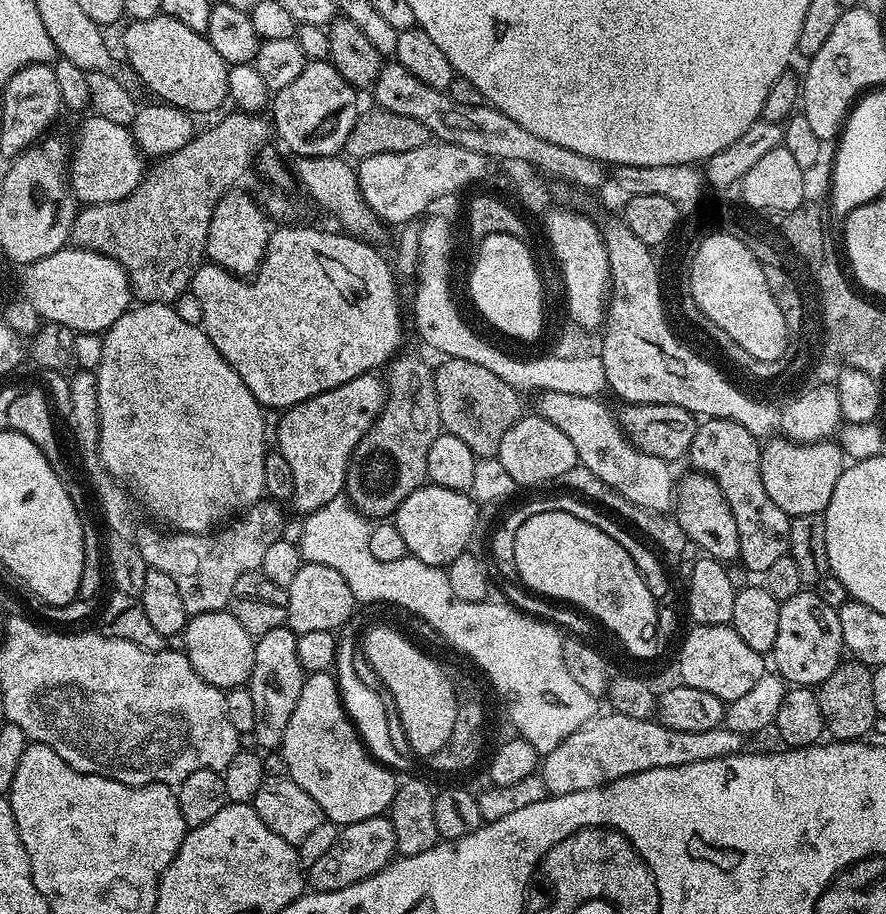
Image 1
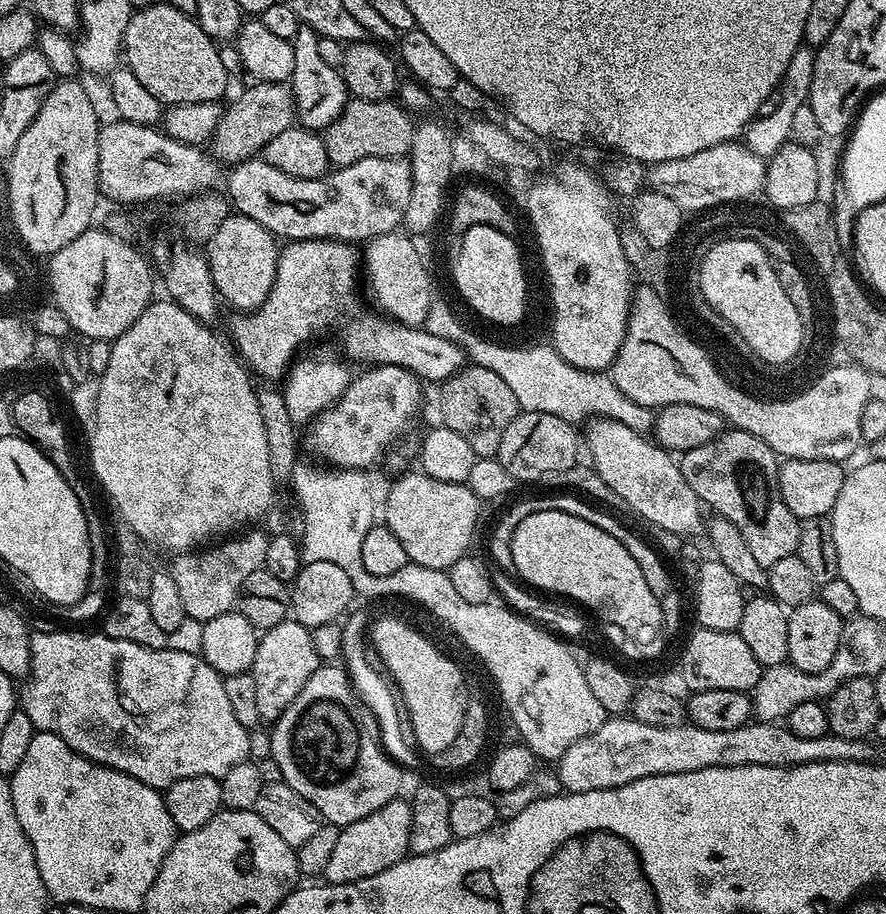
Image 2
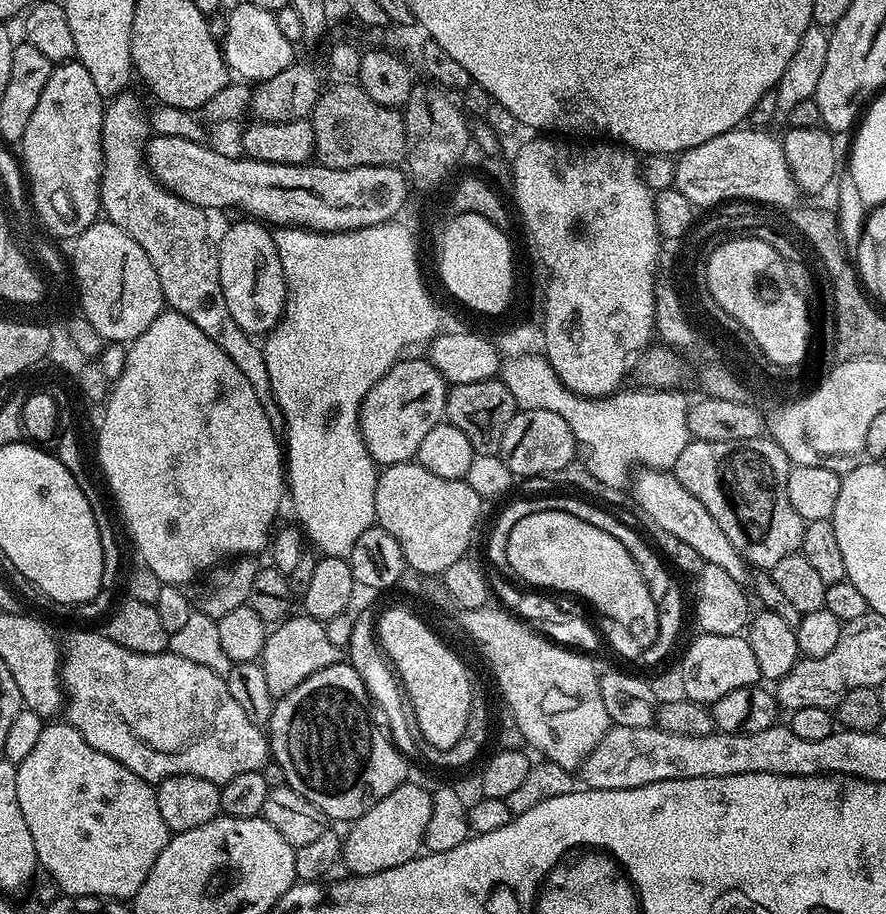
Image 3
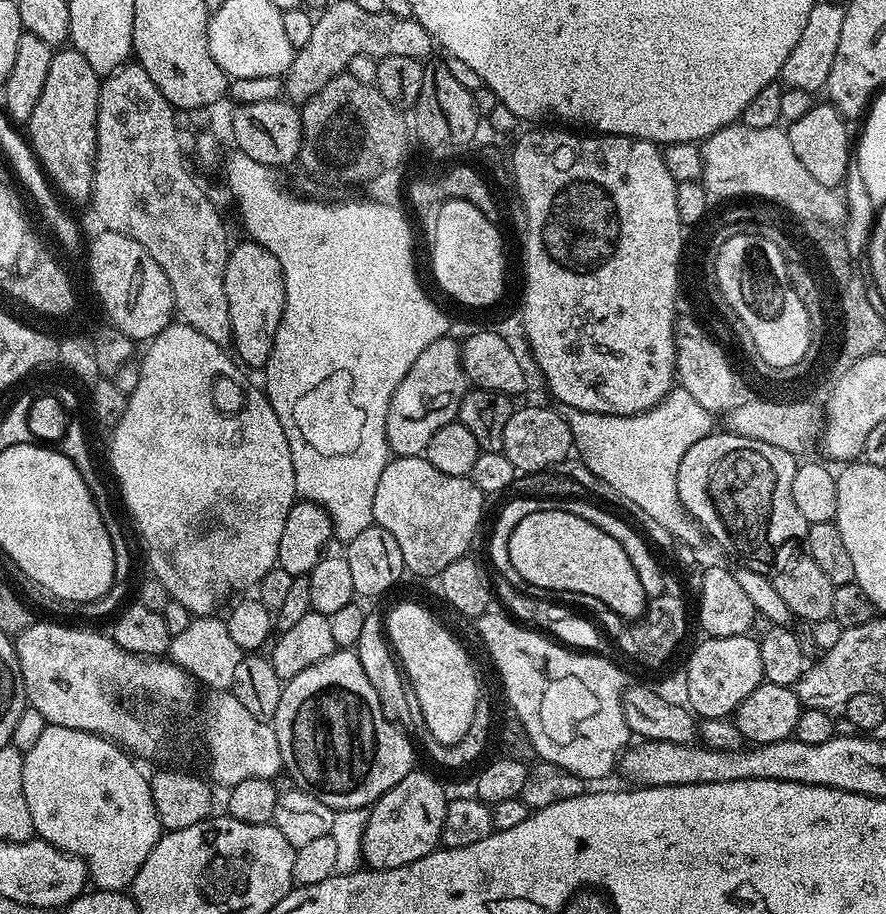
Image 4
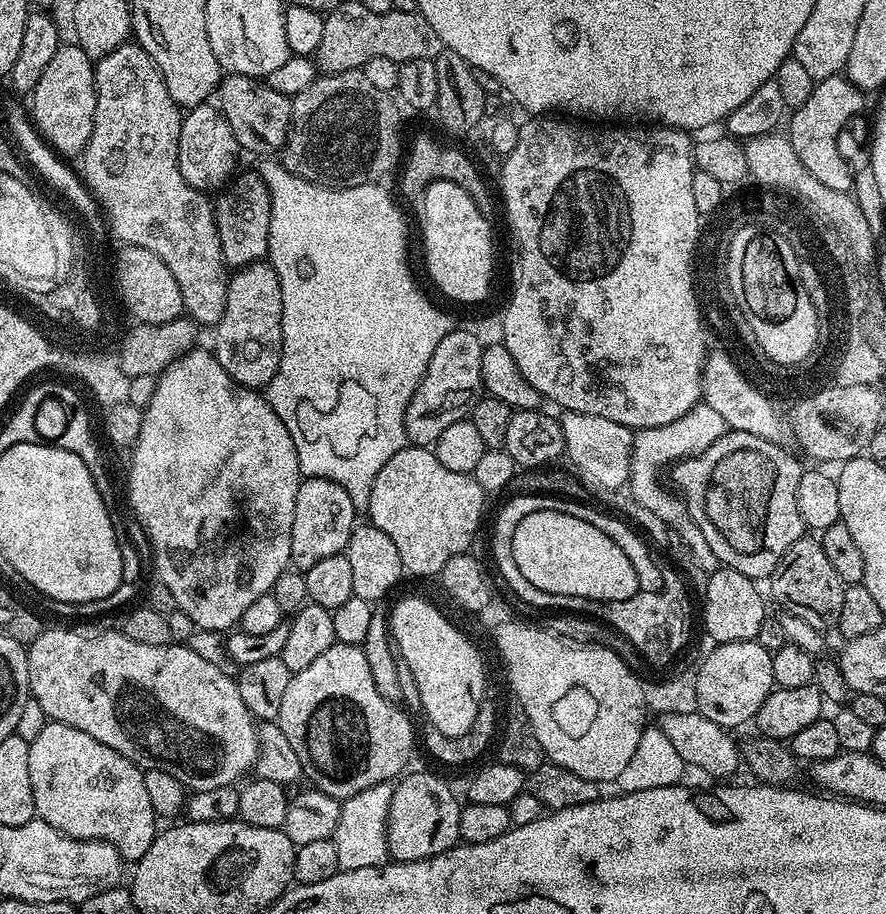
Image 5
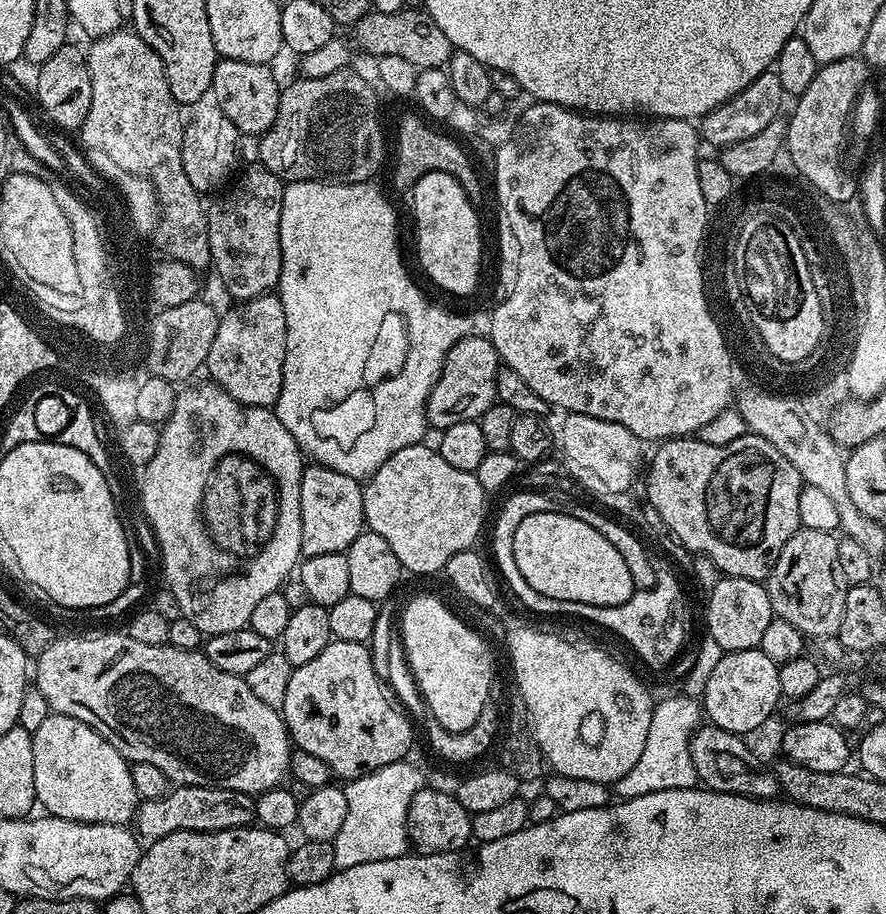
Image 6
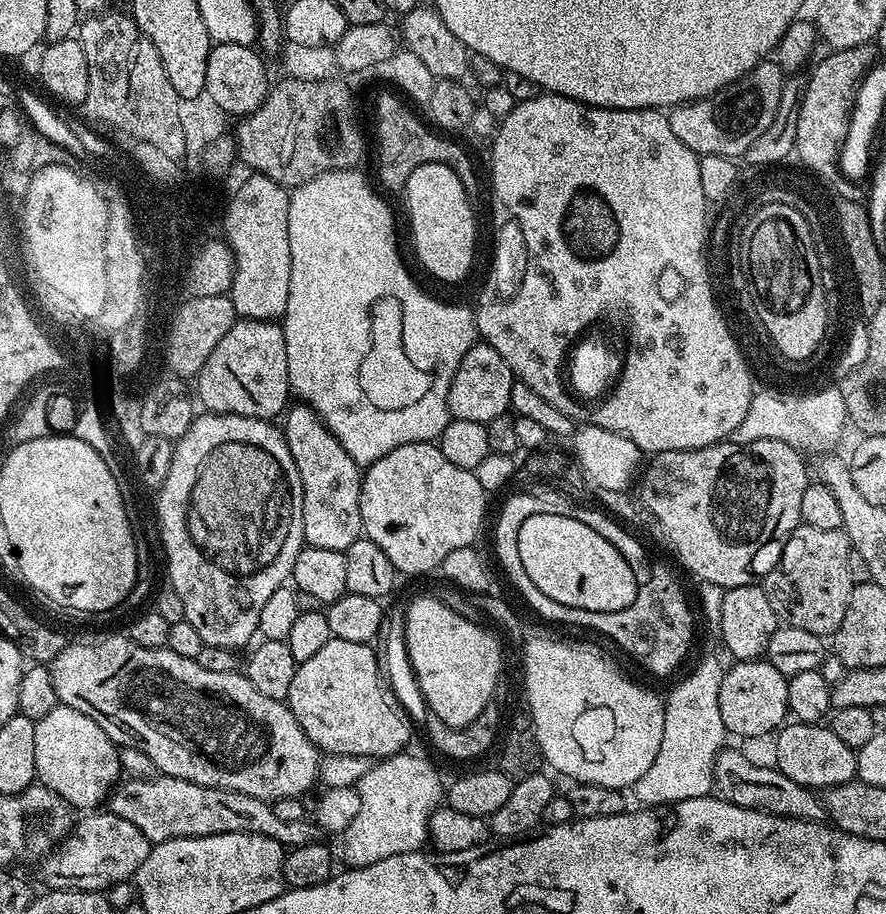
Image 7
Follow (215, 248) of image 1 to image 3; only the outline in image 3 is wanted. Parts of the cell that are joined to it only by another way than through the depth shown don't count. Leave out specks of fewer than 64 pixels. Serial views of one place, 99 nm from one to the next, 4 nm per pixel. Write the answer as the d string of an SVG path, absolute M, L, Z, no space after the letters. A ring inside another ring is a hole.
M255 218L240 219L244 220L230 225L224 237L218 240L222 294L226 294L226 306L230 306L234 322L238 322L246 335L260 338L280 323L288 298L288 284L284 280L282 262L278 258L272 232Z

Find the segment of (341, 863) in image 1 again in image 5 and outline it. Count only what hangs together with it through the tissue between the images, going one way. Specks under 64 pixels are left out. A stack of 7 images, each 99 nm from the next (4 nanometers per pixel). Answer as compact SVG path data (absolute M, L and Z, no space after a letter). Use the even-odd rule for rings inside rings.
M411 772L399 777L389 806L388 855L401 864L434 858L461 843L458 818L462 804L456 801L451 786L432 772Z

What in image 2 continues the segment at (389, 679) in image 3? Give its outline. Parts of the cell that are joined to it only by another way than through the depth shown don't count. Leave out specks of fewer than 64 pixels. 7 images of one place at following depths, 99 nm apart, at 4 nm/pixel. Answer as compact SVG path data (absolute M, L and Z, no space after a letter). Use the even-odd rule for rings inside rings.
M364 610L356 611L349 611L342 620L342 650L340 651L342 667L348 673L352 689L363 704L368 707L370 714L374 714L374 718L378 722L380 744L384 747L384 752L394 763L399 764L401 769L408 770L412 764L414 752L413 749L406 746L405 740L402 739L402 733L398 727L398 713L394 707L394 698L390 695L390 683L386 679L385 673L377 667L370 655L370 648L366 643L366 633L369 631L367 614ZM368 652L370 657L368 657ZM371 659L374 665L372 665Z

